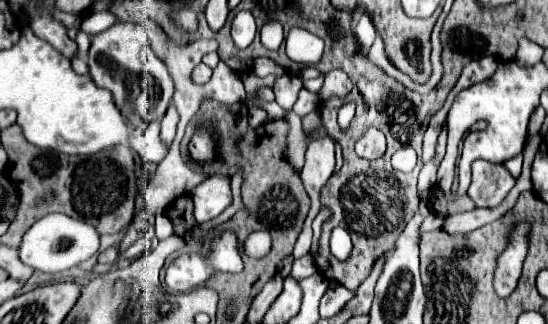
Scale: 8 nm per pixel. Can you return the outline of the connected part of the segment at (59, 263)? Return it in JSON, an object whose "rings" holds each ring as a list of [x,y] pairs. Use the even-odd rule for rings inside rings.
{"rings":[[[48,213],[42,219],[38,219],[24,235],[20,261],[24,265],[30,265],[36,271],[44,273],[58,273],[70,267],[80,265],[82,261],[88,261],[100,247],[100,237],[92,225],[82,225],[82,221],[66,217],[62,213]]]}

